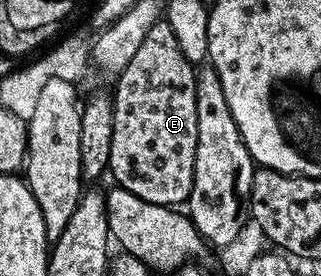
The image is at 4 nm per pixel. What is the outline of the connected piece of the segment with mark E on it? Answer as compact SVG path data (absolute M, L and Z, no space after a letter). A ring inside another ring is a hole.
M165 20L153 24L149 29L149 34L141 43L141 48L137 49L129 64L118 75L117 82L119 87L113 91L113 138L112 147L109 153L108 167L109 174L115 177L114 185L125 192L133 192L133 196L141 196L149 204L161 204L172 208L179 208L186 203L191 196L193 188L193 176L195 175L195 157L197 156L197 92L195 91L195 72L196 67L181 52L181 44L177 44L177 36L173 36L173 28Z

